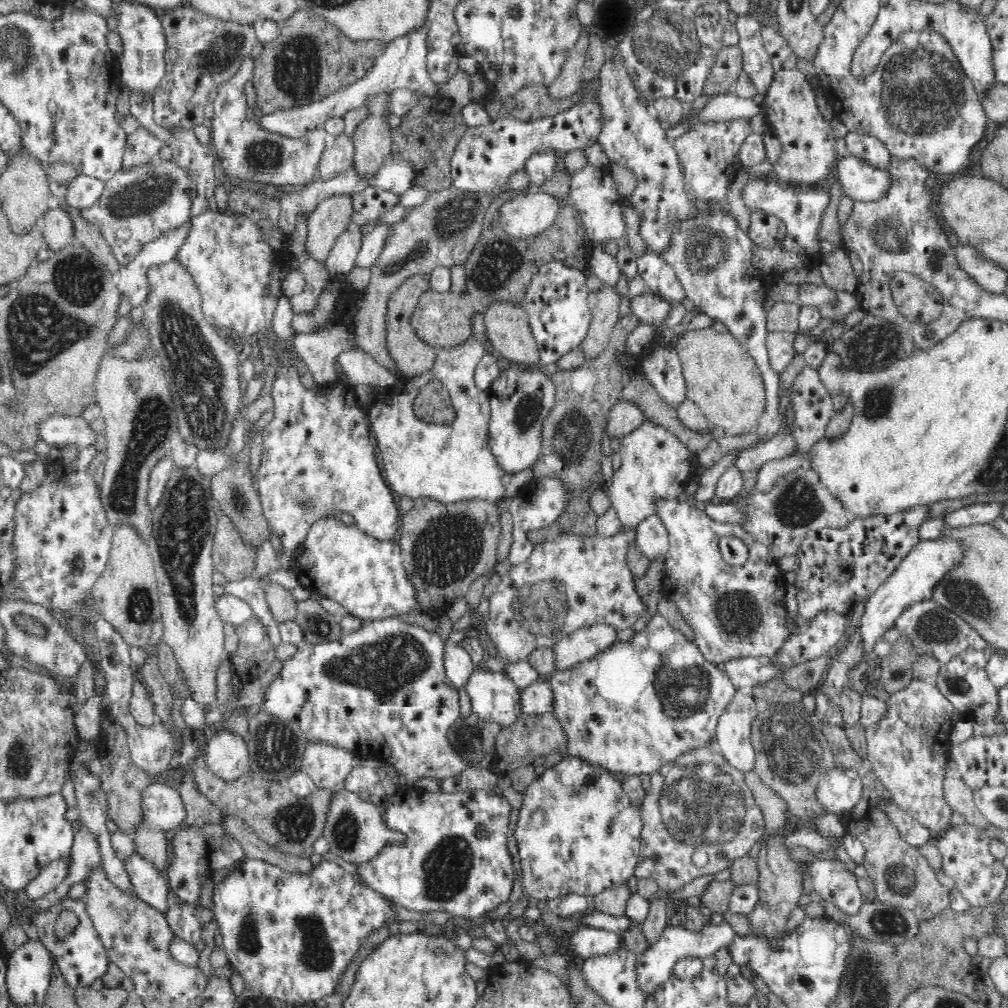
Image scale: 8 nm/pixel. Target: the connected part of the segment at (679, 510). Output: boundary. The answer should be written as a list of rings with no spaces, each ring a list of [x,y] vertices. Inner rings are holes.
[[[678,498],[672,500],[658,500],[658,510],[656,513],[658,516],[662,517],[663,526],[666,528],[669,534],[669,549],[664,557],[664,578],[661,582],[660,590],[662,594],[668,597],[670,602],[674,602],[674,606],[678,608],[678,612],[680,616],[684,618],[684,622],[694,630],[694,640],[695,644],[698,646],[698,649],[701,651],[701,654],[710,662],[716,663],[718,666],[724,663],[730,663],[735,659],[742,659],[745,657],[760,657],[769,660],[771,657],[776,656],[780,650],[782,650],[782,646],[784,646],[784,642],[790,638],[790,632],[788,632],[788,620],[786,620],[786,606],[784,602],[784,597],[786,594],[787,582],[785,580],[784,572],[780,571],[777,566],[777,559],[775,559],[768,551],[767,548],[756,542],[747,534],[747,532],[743,532],[743,528],[740,524],[735,527],[732,526],[731,523],[723,523],[720,521],[712,520],[704,511],[704,508],[700,504],[693,504],[688,500],[679,500]],[[734,531],[738,537],[744,540],[744,543],[748,545],[748,550],[750,551],[750,556],[748,560],[744,562],[743,565],[731,565],[728,564],[721,553],[719,547],[720,537],[728,532]]]

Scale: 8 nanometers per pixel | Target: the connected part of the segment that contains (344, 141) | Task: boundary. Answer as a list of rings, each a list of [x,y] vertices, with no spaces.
[[[340,134],[334,138],[334,144],[325,148],[320,156],[320,180],[327,182],[353,166],[354,147],[351,138]]]

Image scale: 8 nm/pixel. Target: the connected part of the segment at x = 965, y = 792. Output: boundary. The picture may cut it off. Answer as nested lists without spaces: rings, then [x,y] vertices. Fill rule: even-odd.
[[[950,754],[948,768],[944,774],[944,799],[950,809],[965,816],[967,823],[986,830],[990,823],[976,807],[973,795],[972,789],[968,788],[962,780],[957,764]]]

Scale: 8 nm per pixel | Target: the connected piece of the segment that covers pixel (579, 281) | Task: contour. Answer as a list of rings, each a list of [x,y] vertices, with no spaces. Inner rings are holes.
[[[560,260],[546,264],[540,276],[534,278],[534,284],[528,286],[523,308],[539,348],[540,367],[552,369],[564,354],[576,348],[587,335],[591,321],[589,294],[582,271],[566,266]]]

